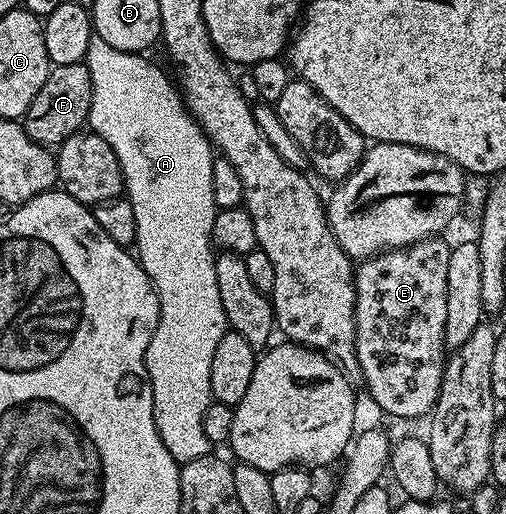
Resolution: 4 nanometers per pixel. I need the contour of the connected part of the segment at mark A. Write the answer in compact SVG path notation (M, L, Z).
M94 37L91 45L87 45L87 53L83 62L91 73L91 109L89 110L88 130L93 131L115 153L115 157L121 166L121 172L125 178L124 194L129 200L131 209L135 212L135 254L141 260L141 267L147 273L147 277L153 282L159 297L159 325L151 337L151 345L147 345L145 364L151 381L151 393L153 394L153 412L155 413L155 429L159 429L159 437L163 437L163 445L167 445L167 453L175 457L178 465L195 461L195 457L203 457L210 454L211 444L207 441L207 433L203 433L203 413L207 405L215 402L211 393L211 357L215 357L215 348L219 341L223 341L226 331L229 330L227 313L223 313L223 300L219 297L219 285L215 281L215 247L213 241L213 226L219 208L215 205L215 193L211 189L211 165L215 158L215 148L204 131L194 121L189 110L185 107L185 100L181 98L180 90L175 86L174 80L165 76L161 67L156 67L151 60L145 59L144 54L136 51L124 51L107 45L107 41Z

